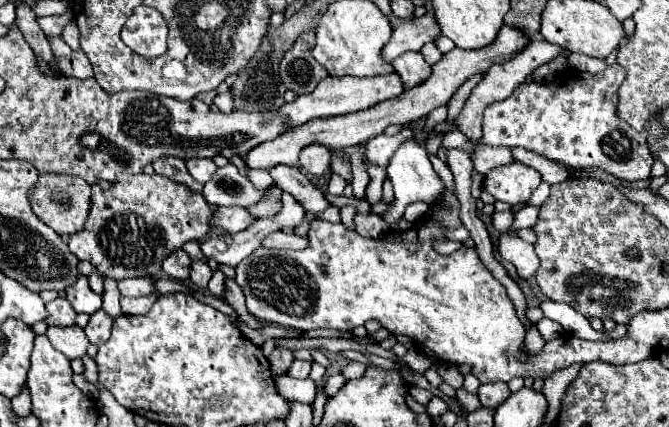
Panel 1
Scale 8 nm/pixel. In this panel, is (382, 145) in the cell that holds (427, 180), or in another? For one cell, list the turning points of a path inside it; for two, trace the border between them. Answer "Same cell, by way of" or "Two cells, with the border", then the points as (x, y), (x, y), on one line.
Two cells, with the border (387, 167), (398, 147), (403, 142), (415, 139)

